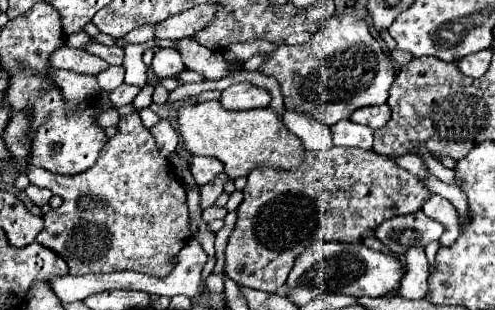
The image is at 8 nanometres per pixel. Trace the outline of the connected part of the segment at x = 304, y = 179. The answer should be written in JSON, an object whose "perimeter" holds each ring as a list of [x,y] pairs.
{"perimeter":[[[331,147],[327,151],[307,151],[305,163],[297,171],[257,167],[247,175],[243,201],[237,215],[239,219],[225,249],[225,273],[237,285],[275,293],[283,287],[297,255],[301,255],[309,245],[317,241],[359,245],[363,243],[365,231],[375,233],[383,221],[395,215],[419,211],[429,197],[431,191],[423,185],[421,179],[399,167],[391,157],[379,155],[371,149],[365,151],[357,147]]]}

